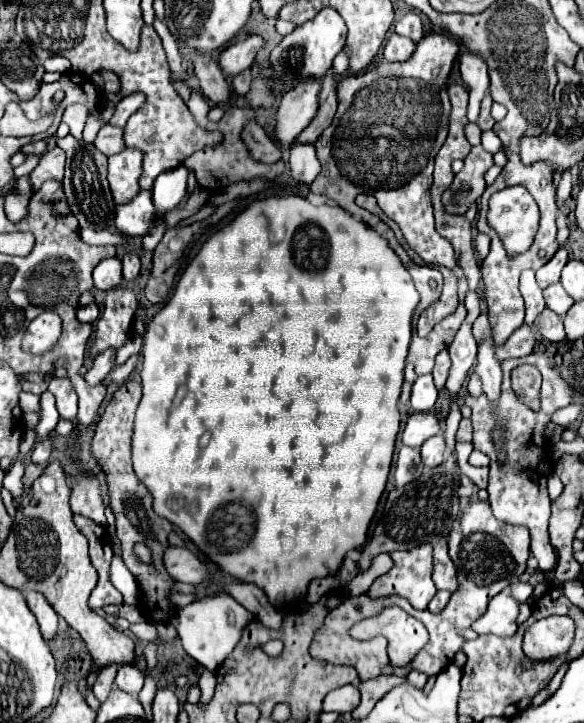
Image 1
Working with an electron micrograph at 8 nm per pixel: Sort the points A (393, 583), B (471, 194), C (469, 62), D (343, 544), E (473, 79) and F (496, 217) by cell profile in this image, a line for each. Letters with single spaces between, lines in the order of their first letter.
A
B
C E
D
F

